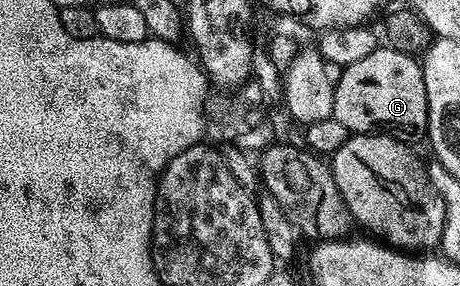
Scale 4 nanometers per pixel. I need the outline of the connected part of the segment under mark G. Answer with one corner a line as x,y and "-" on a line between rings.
378,46
359,62
340,69
333,86
332,119
343,122
350,134
384,134
394,136
410,146
426,139
429,131
429,107
427,106
427,86
423,82
421,60
416,56
399,54
399,50
388,46

